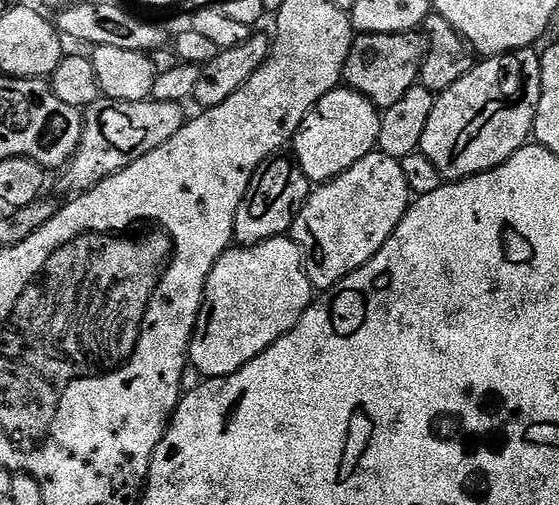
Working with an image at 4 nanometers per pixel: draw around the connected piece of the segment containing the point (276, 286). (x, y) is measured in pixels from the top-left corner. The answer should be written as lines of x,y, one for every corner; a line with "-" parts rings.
289,235
277,236
259,244
231,247
212,266
212,274
208,274
194,337
190,340
189,363
194,364
196,370
206,378
227,376
240,370
252,362
252,358
268,350
272,342
288,334
288,330
292,330
309,310
315,296
316,289
310,285
306,268
302,265
302,252

